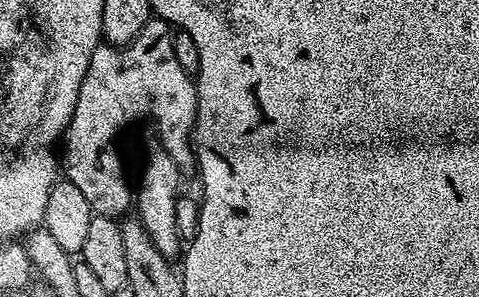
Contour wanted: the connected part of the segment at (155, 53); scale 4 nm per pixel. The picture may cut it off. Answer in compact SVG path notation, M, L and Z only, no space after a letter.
M151 19L140 31L140 35L136 35L136 39L131 45L117 46L99 43L96 51L92 51L92 59L88 62L88 71L84 71L84 83L80 83L80 95L76 99L76 107L74 114L66 127L64 134L64 145L66 141L66 150L61 150L60 165L64 170L65 180L76 183L76 188L79 189L80 195L84 195L84 199L88 199L88 207L92 207L92 211L99 217L112 217L115 219L121 218L126 208L131 208L132 205L132 185L126 182L126 165L122 162L122 153L118 150L118 136L125 131L129 125L134 125L137 121L142 121L145 117L151 117L154 120L154 125L158 128L158 137L161 148L166 150L166 153L171 157L175 164L178 165L179 170L186 171L186 169L193 170L196 162L194 160L194 151L192 148L192 130L194 127L194 116L198 113L198 86L195 78L188 72L184 71L184 67L180 67L179 61L176 59L176 51L174 50L174 38L171 36L171 26L167 25L161 19Z

